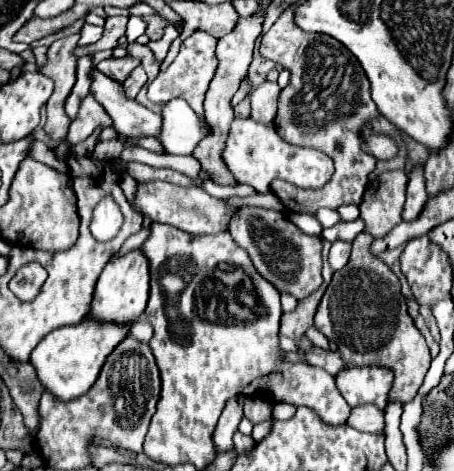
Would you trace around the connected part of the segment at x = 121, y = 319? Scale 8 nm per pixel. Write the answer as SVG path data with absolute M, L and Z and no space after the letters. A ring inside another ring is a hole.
M131 250L123 256L113 258L101 272L89 316L95 320L101 318L119 324L133 322L143 314L147 306L147 296L149 296L149 260L141 250Z

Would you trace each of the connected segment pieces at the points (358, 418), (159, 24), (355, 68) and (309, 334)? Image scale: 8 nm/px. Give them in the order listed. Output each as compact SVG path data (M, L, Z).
M357 406L351 410L351 416L347 420L349 426L357 428L357 430L363 430L363 432L369 432L369 434L379 434L385 426L385 420L383 420L383 412L377 408L377 406Z
M143 16L143 20L147 22L147 36L151 38L151 40L159 40L161 36L163 36L163 30L165 30L165 26L169 26L171 22L167 22L165 18L161 18L161 16Z
M297 2L287 6L277 22L271 26L267 34L261 38L259 52L289 68L291 80L287 88L279 94L279 110L275 118L277 134L295 146L317 148L325 152L335 166L335 172L327 186L317 190L305 190L297 186L289 186L289 182L277 180L271 182L271 192L283 202L289 212L297 214L315 214L319 208L337 210L345 204L359 206L361 196L365 192L365 184L369 174L375 170L375 158L361 152L361 126L379 116L377 106L371 102L369 80L357 62L357 58L333 36L313 34L301 30L293 22L293 12Z
M315 326L309 328L305 335L315 346L329 350L329 340Z

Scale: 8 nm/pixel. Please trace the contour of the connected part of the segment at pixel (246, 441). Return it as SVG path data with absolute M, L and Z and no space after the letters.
M237 432L237 434L233 436L233 440L235 440L235 450L237 450L237 454L245 454L245 452L251 452L251 450L255 448L255 440L253 440L251 436L243 436L241 432Z

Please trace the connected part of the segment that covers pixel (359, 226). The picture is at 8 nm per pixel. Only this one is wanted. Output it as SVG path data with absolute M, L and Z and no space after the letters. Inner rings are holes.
M358 218L352 222L341 221L331 228L325 228L322 231L322 236L331 243L338 239L352 242L364 230L365 223Z

